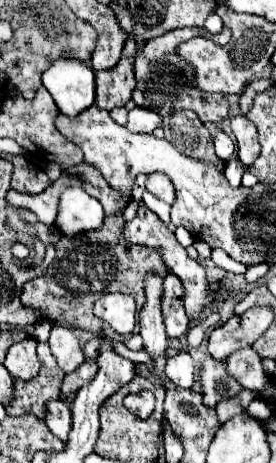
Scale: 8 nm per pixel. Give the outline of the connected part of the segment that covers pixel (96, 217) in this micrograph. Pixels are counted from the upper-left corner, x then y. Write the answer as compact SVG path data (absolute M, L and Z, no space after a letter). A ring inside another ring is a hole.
M69 187L61 195L59 215L55 225L63 235L75 235L83 231L93 231L103 225L105 211L103 205L87 195L81 187Z

